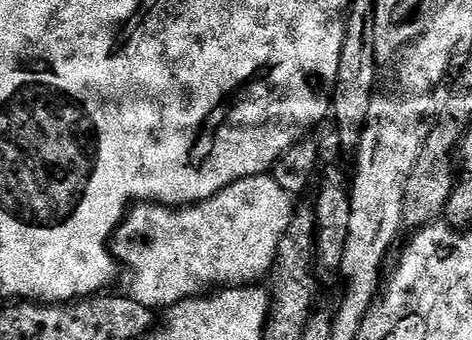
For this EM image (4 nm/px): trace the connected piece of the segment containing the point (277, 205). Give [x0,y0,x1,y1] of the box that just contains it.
[110,173,294,312]

